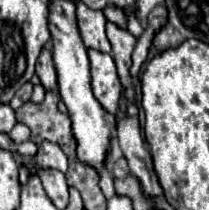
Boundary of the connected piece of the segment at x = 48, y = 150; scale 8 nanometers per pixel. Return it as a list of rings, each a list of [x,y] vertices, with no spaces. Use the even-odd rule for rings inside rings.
[[[42,142],[40,144],[40,150],[34,156],[34,162],[42,168],[58,168],[64,173],[68,170],[67,156],[60,150],[58,144],[52,144],[52,142]]]

